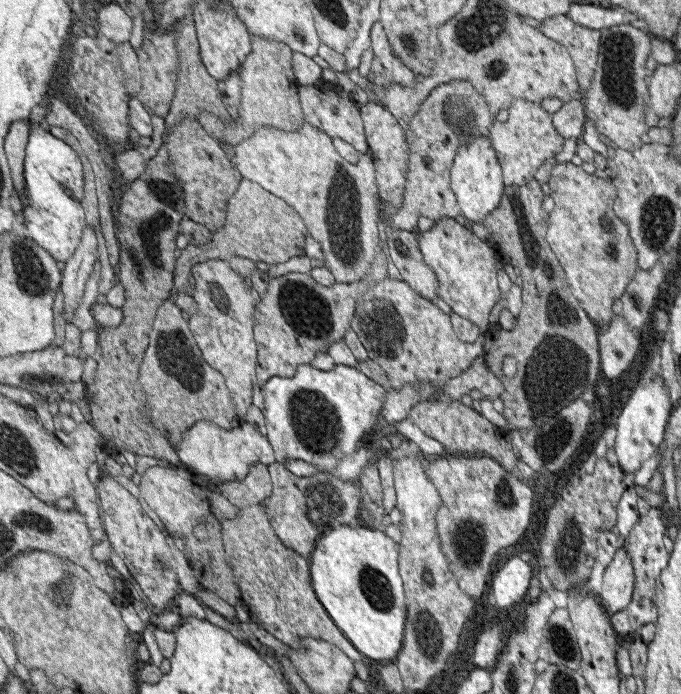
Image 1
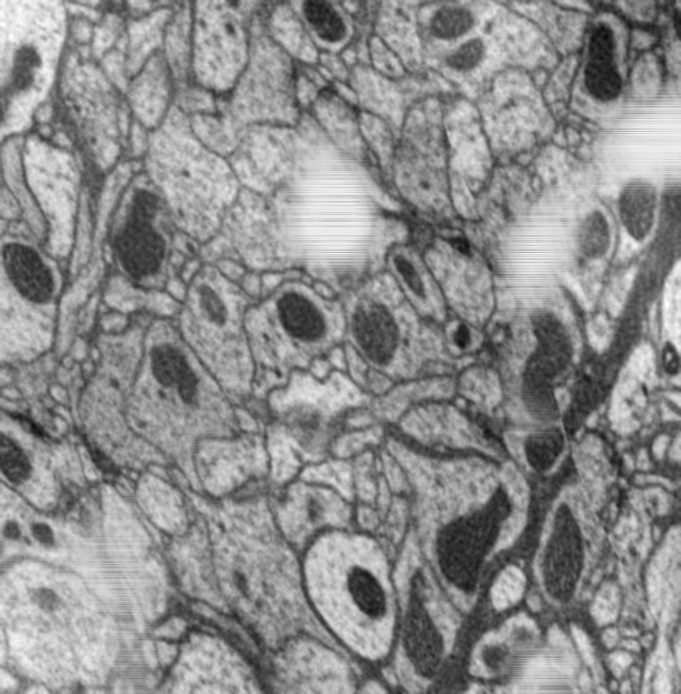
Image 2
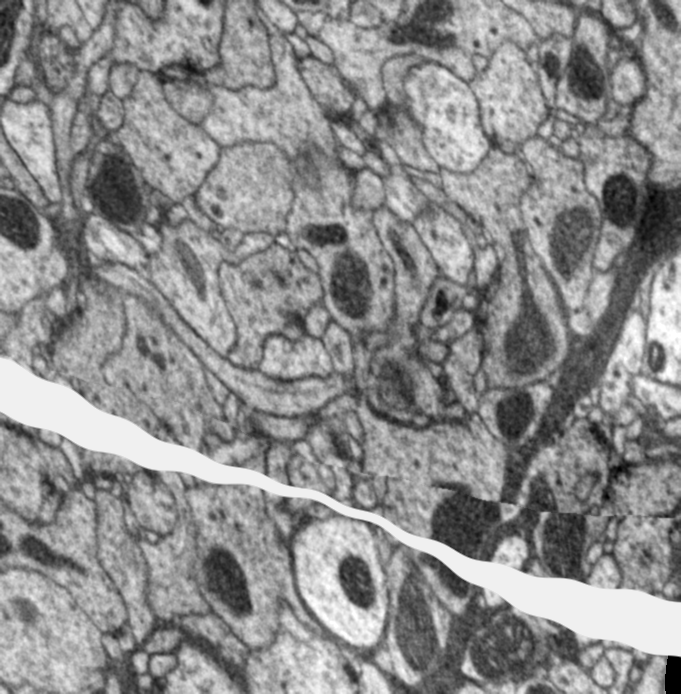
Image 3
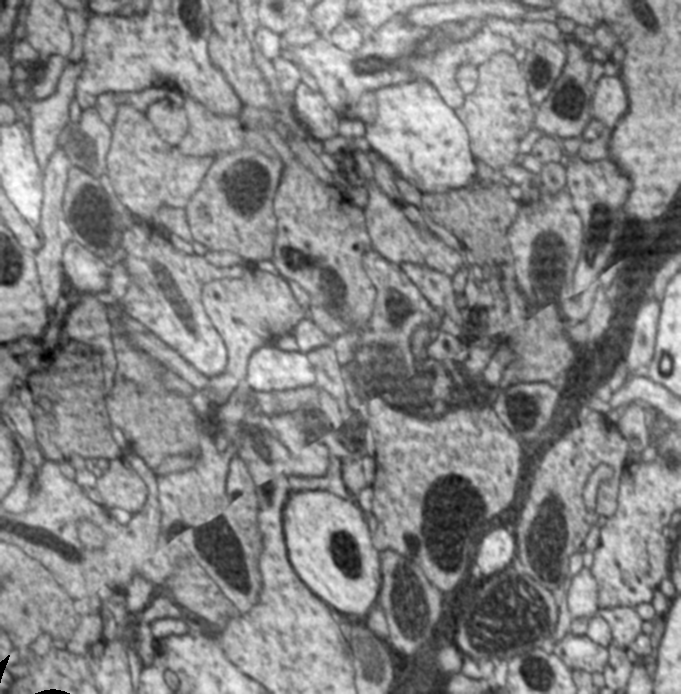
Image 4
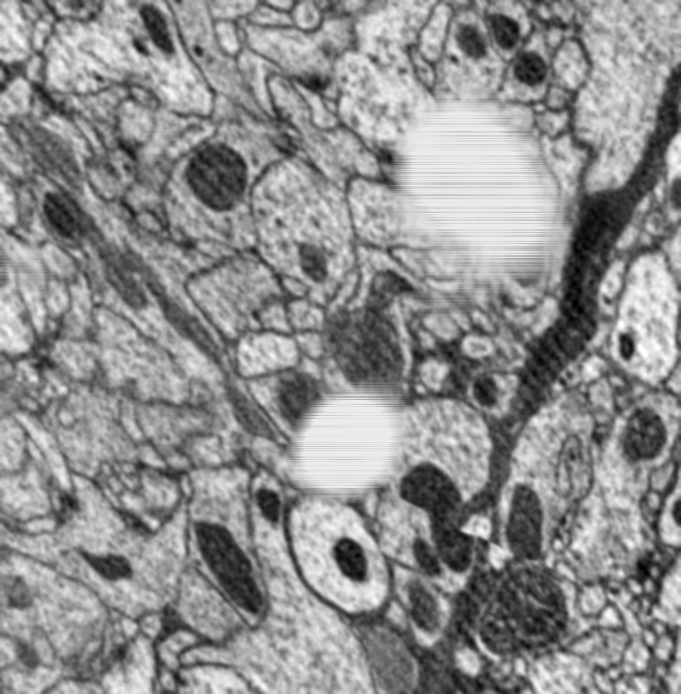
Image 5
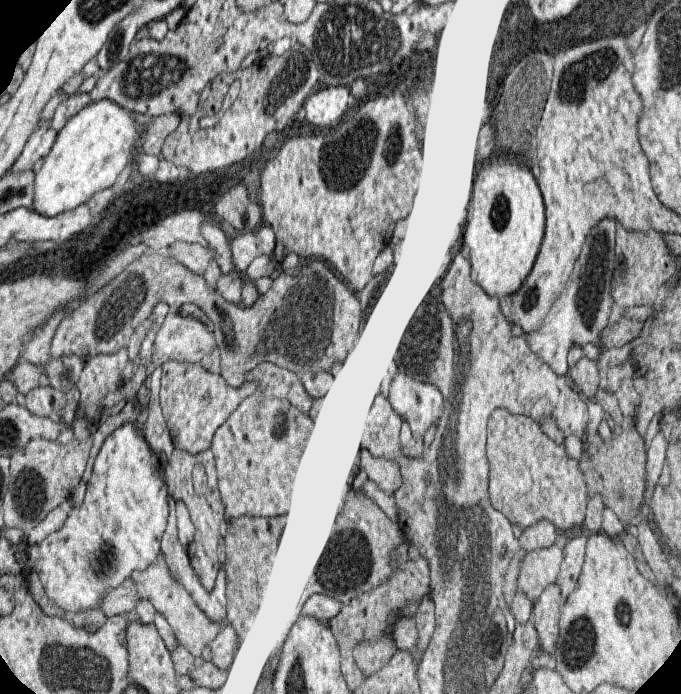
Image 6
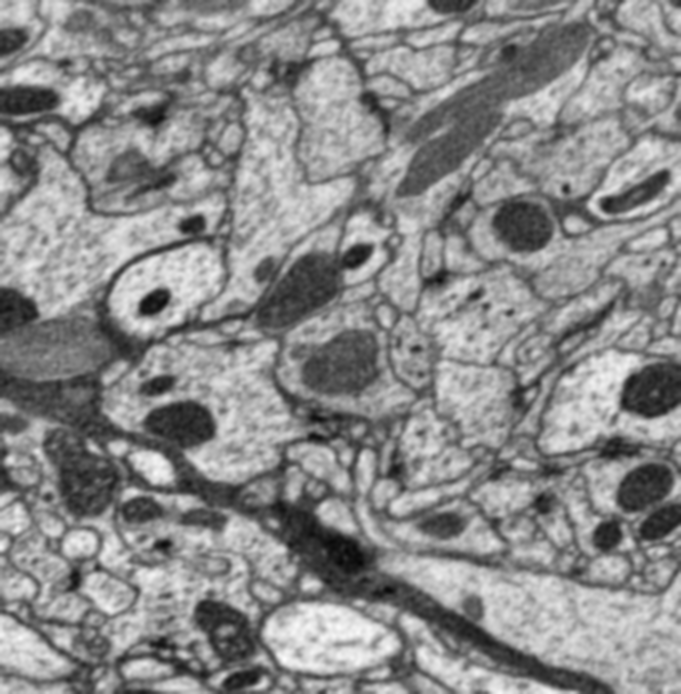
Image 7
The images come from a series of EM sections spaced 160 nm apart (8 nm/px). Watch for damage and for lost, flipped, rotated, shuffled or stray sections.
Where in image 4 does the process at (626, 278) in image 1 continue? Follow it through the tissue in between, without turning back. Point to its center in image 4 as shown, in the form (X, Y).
(546, 241)

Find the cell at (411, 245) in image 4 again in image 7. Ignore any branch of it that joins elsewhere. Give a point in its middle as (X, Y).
(460, 392)

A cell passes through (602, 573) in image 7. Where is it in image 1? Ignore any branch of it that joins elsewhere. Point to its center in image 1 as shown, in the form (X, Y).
(665, 87)

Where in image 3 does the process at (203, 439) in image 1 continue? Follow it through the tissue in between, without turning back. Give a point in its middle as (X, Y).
(217, 452)

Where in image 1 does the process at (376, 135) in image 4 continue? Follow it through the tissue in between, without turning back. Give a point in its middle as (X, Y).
(478, 178)

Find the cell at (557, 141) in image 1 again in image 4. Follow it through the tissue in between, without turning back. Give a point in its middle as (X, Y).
(501, 111)

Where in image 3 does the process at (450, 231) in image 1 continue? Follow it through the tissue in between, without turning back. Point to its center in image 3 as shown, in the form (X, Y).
(441, 232)

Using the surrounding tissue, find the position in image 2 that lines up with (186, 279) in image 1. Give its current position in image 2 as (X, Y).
(191, 292)

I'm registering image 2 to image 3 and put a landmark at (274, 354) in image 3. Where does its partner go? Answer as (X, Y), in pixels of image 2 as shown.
(289, 378)

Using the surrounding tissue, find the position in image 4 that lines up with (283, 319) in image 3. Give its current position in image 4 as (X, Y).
(278, 342)

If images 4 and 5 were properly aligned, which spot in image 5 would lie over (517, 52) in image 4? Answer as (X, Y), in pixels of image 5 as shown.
(489, 24)

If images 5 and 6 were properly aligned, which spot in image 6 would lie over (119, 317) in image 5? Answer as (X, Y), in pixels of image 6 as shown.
(497, 501)

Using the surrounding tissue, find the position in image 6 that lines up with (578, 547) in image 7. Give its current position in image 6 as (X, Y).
(24, 415)

